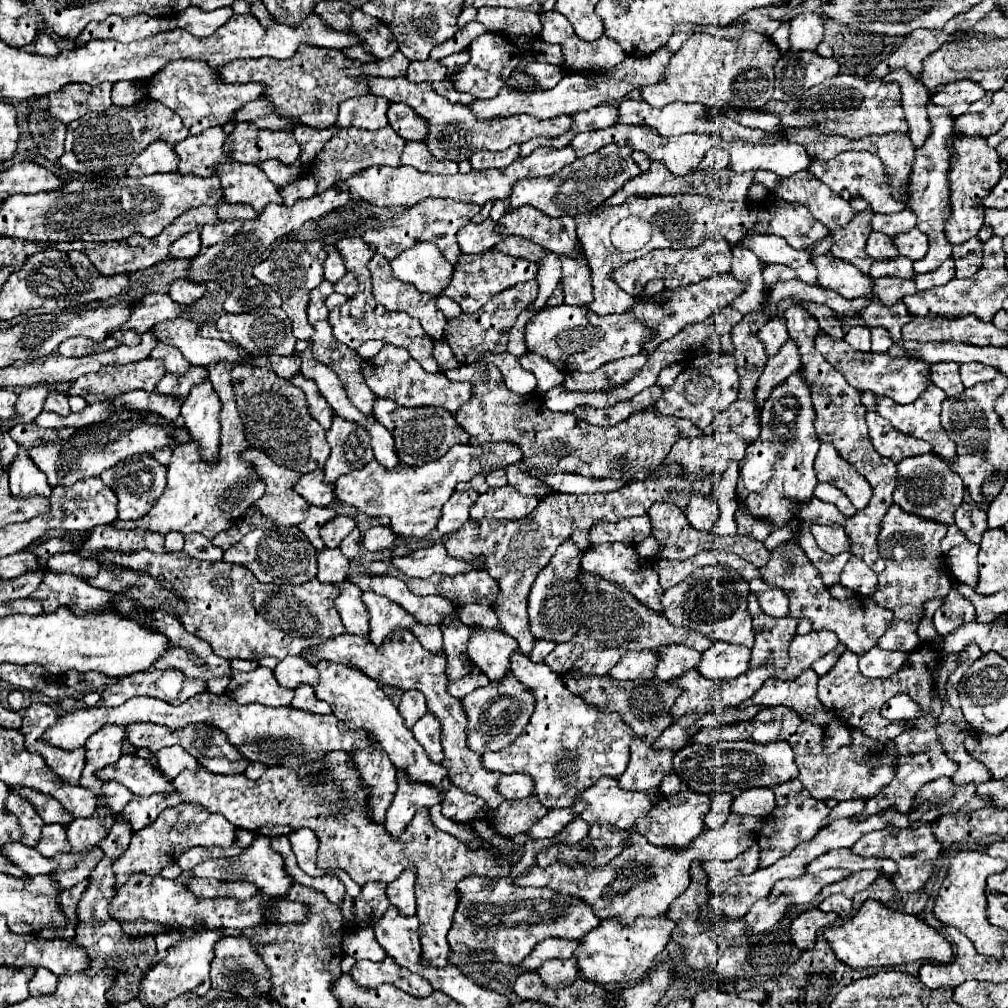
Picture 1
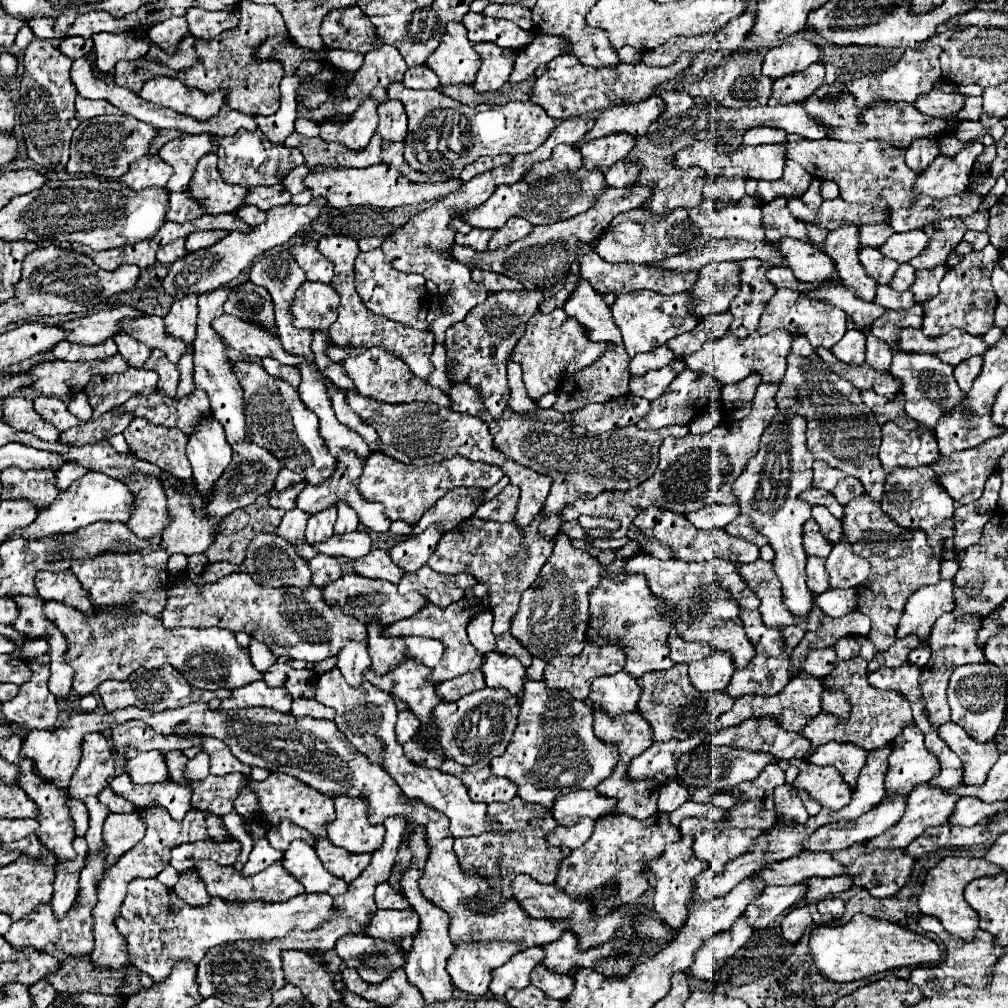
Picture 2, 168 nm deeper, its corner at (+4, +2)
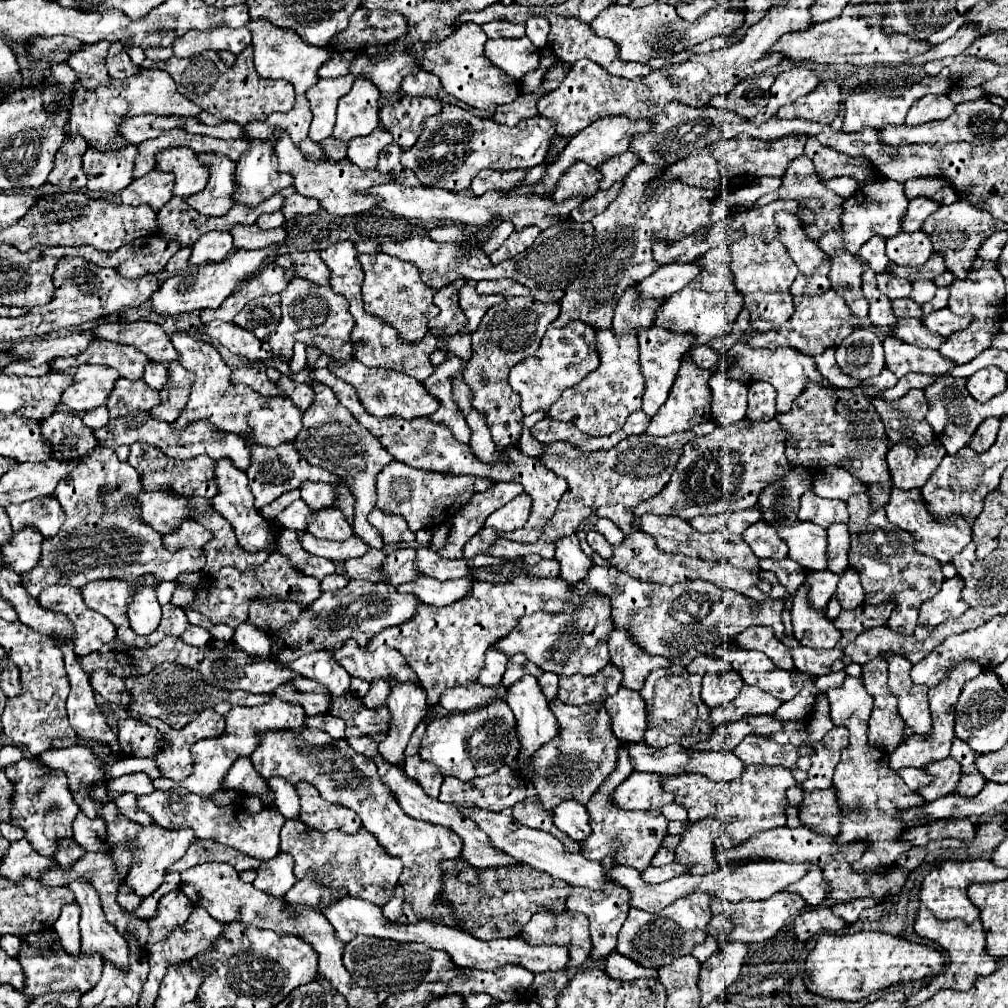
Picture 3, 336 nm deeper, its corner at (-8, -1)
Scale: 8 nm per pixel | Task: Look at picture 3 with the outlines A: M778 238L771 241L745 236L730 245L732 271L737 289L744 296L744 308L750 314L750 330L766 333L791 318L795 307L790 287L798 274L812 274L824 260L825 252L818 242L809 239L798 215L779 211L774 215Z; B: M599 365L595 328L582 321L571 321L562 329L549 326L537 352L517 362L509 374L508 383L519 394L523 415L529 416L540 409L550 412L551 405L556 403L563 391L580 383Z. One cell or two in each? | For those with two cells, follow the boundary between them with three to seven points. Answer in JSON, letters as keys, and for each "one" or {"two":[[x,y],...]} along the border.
{"A":{"two":[[778,238],[788,256],[800,273]]},"B":"one"}

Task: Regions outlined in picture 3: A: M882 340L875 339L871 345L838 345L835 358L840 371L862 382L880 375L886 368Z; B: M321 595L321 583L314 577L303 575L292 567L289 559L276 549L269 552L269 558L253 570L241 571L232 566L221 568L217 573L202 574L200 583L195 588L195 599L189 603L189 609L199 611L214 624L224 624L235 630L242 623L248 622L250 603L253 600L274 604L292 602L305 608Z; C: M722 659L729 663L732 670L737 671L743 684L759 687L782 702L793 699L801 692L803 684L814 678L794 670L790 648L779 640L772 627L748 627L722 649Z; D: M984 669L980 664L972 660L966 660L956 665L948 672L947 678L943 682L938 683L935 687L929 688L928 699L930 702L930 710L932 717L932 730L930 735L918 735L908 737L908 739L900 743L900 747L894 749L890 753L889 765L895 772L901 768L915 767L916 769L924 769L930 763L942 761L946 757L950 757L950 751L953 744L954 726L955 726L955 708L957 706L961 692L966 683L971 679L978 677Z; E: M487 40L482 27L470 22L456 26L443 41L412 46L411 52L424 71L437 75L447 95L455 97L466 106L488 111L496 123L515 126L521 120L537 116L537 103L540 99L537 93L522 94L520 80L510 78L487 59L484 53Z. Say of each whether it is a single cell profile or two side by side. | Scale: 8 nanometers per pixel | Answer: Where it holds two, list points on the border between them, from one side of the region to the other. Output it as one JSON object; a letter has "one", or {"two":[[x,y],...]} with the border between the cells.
{"A":"one","B":"one","C":{"two":[[729,644],[745,649],[758,650],[780,669],[793,670]]},"D":"one","E":{"two":[[520,92],[513,100],[500,104],[492,114]]}}

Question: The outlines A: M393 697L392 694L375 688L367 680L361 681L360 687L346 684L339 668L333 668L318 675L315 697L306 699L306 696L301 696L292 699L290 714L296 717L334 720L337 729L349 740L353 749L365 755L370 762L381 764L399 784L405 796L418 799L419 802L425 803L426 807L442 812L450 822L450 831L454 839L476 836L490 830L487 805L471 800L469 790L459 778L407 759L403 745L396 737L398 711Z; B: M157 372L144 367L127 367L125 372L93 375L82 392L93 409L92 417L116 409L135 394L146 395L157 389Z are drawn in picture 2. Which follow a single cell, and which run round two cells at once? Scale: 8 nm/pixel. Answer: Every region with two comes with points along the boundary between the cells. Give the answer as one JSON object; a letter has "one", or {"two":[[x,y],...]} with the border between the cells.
{"A":{"two":[[313,697],[332,709],[334,719]]},"B":"one"}

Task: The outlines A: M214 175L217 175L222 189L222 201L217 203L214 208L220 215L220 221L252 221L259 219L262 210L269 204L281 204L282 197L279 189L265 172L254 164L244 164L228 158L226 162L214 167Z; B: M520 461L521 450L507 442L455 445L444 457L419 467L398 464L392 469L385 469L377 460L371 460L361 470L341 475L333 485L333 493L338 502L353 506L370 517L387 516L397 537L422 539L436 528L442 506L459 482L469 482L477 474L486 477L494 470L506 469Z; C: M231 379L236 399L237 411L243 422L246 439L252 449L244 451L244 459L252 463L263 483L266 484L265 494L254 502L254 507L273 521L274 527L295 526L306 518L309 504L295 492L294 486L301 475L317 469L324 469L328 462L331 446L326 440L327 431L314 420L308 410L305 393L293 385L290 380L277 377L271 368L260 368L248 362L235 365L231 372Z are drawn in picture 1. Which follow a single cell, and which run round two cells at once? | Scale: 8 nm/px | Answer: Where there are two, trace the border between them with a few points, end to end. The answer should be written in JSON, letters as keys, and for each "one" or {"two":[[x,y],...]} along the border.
{"A":{"two":[[222,201],[227,204],[248,204],[259,213]]},"B":"one","C":{"two":[[252,448],[259,449],[278,465],[284,465],[301,474]]}}

